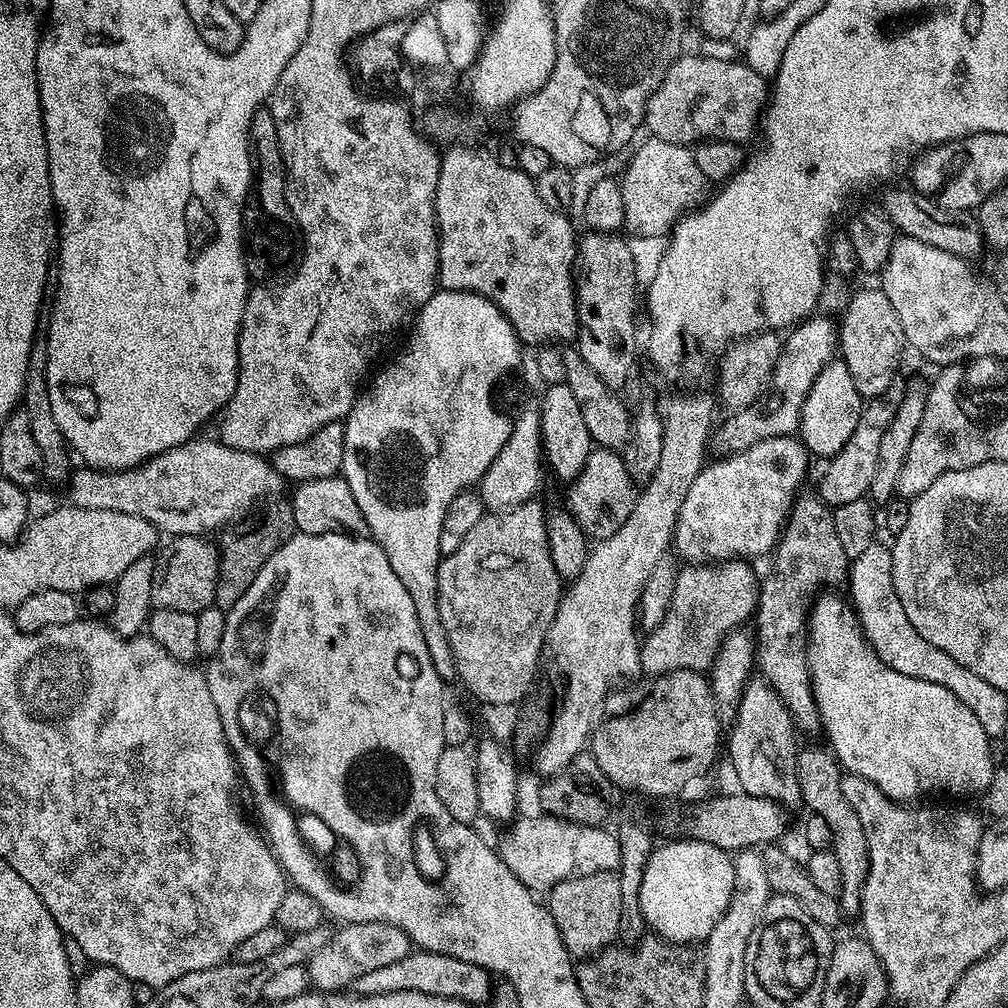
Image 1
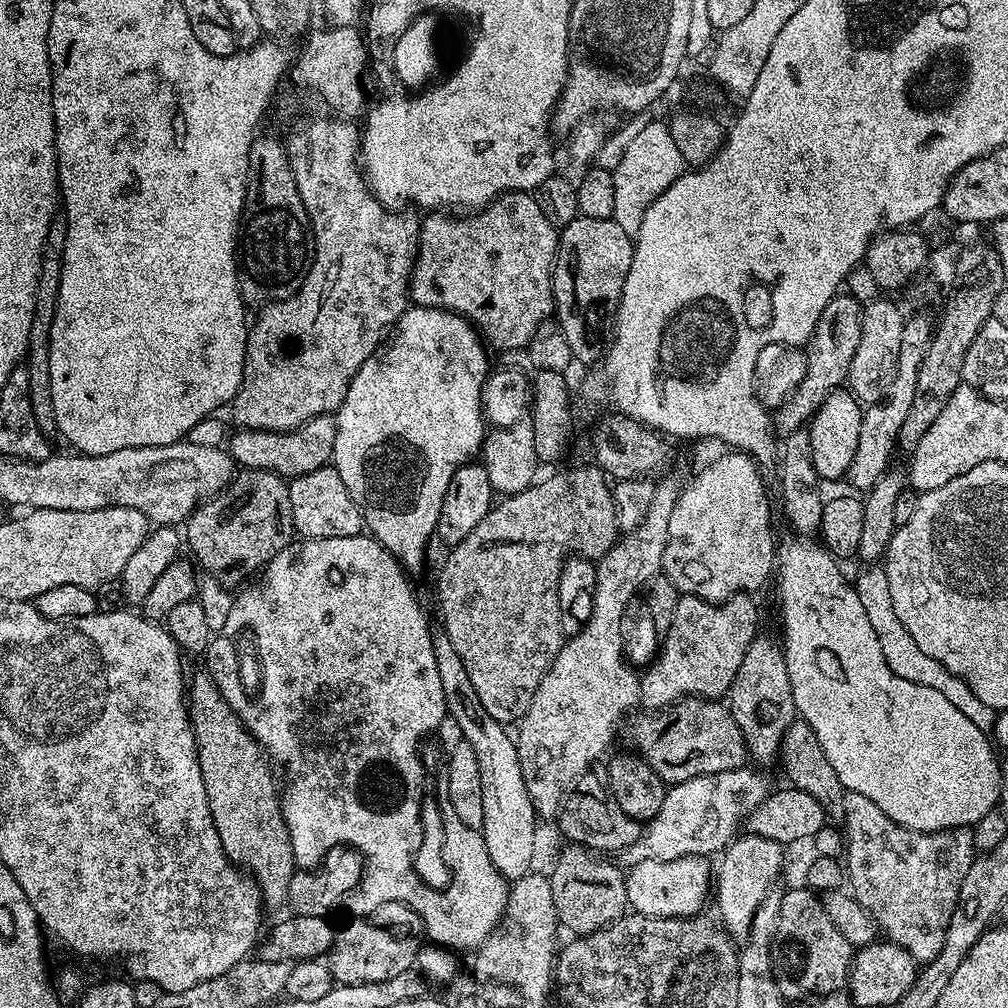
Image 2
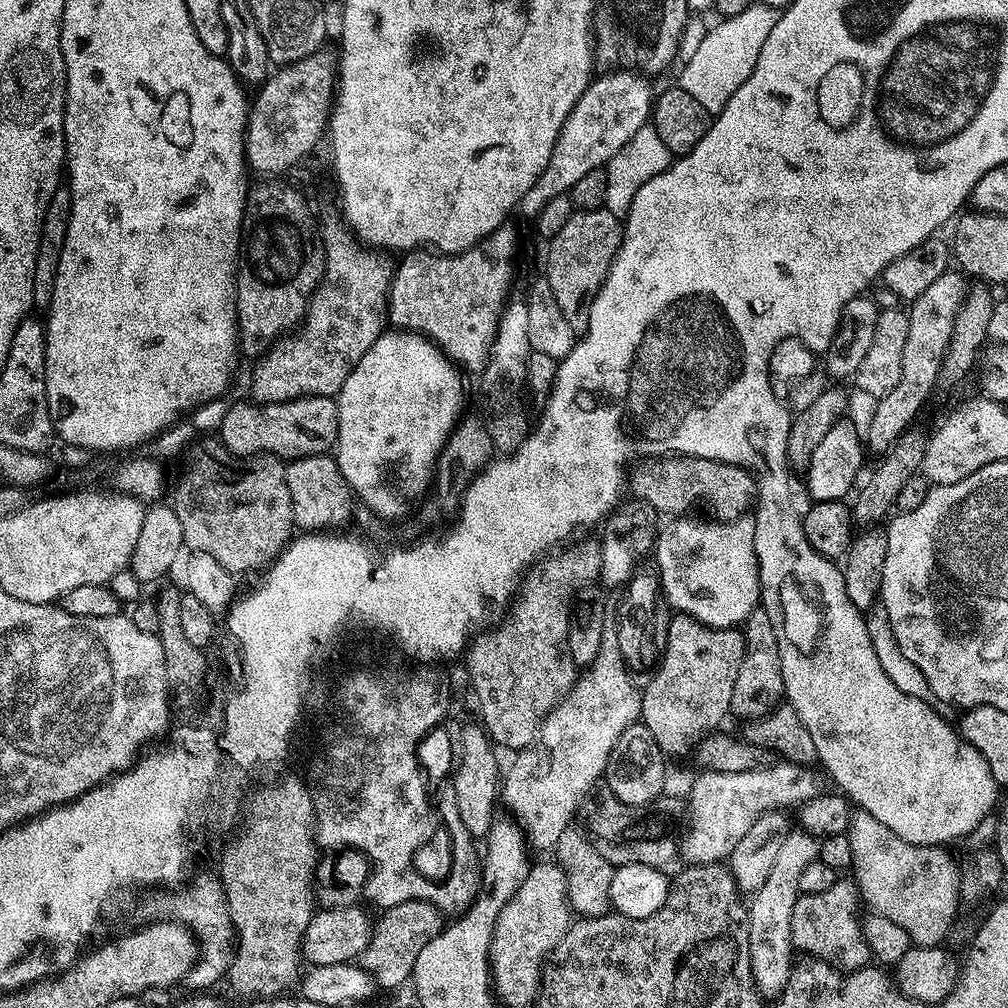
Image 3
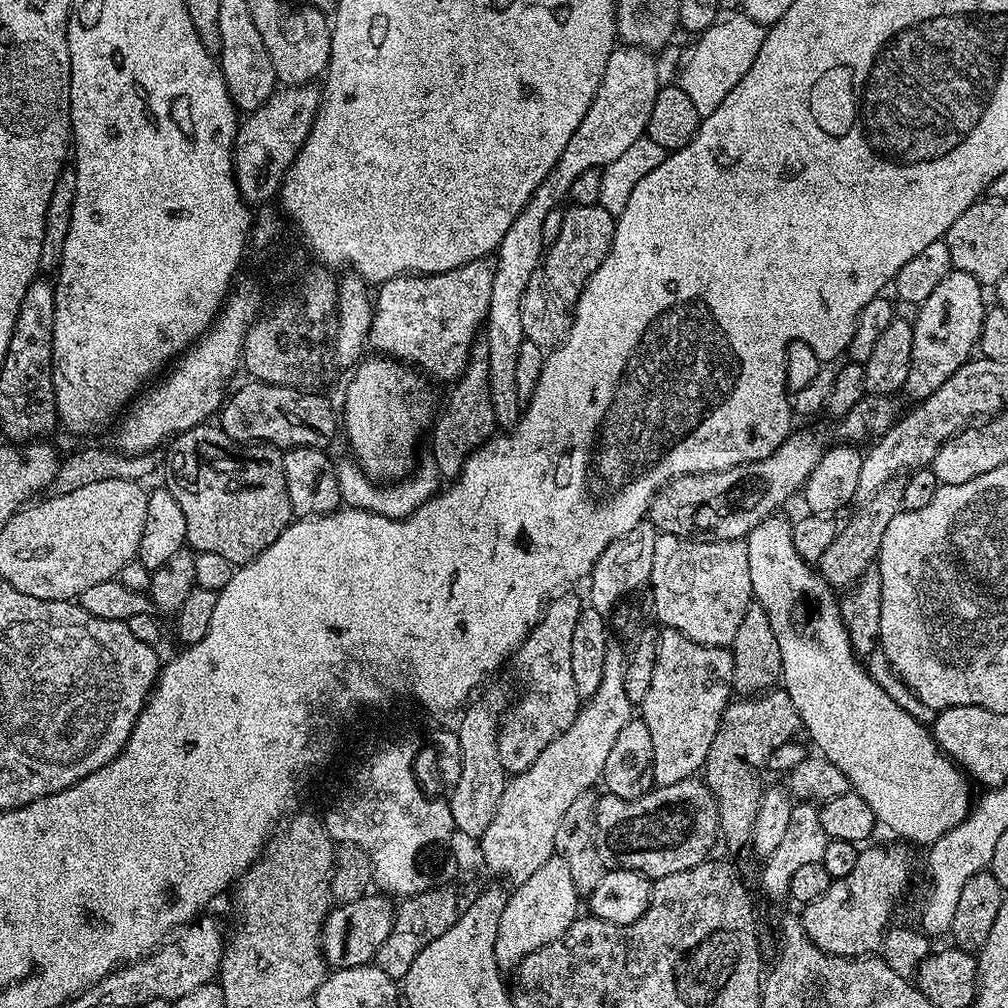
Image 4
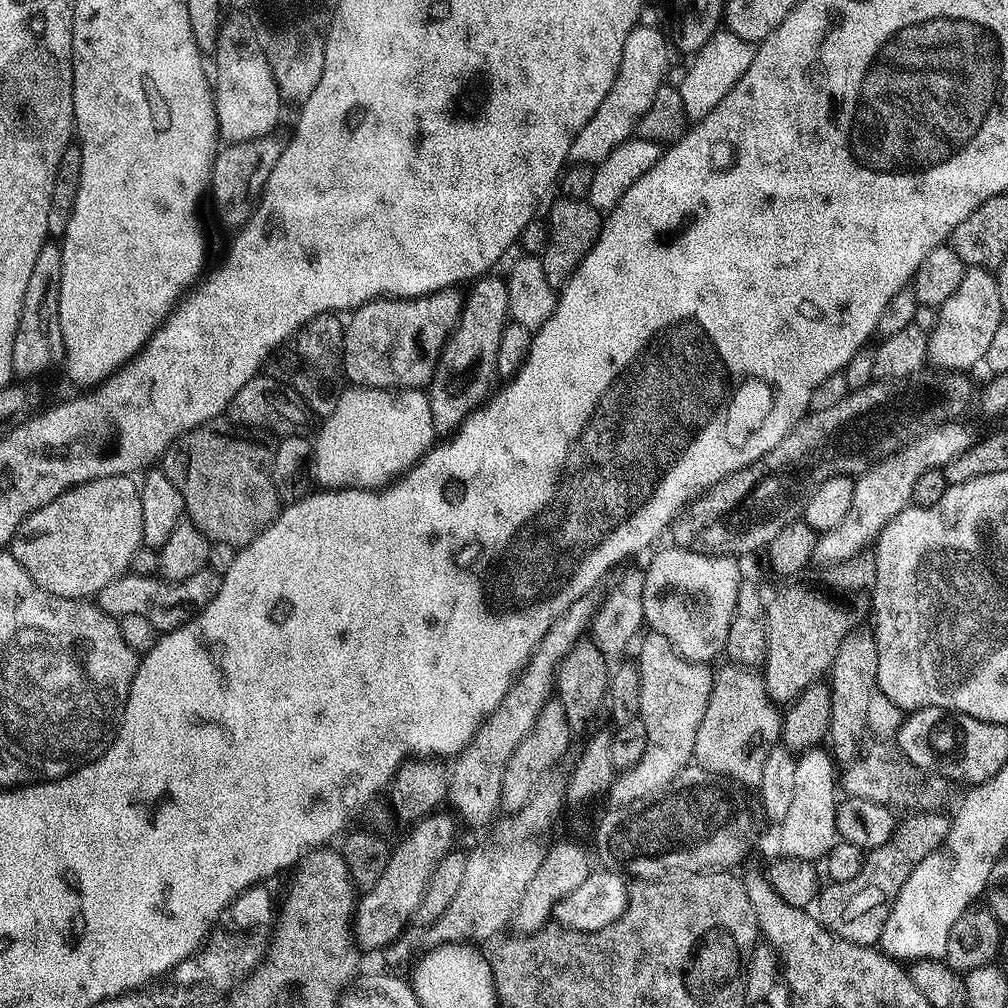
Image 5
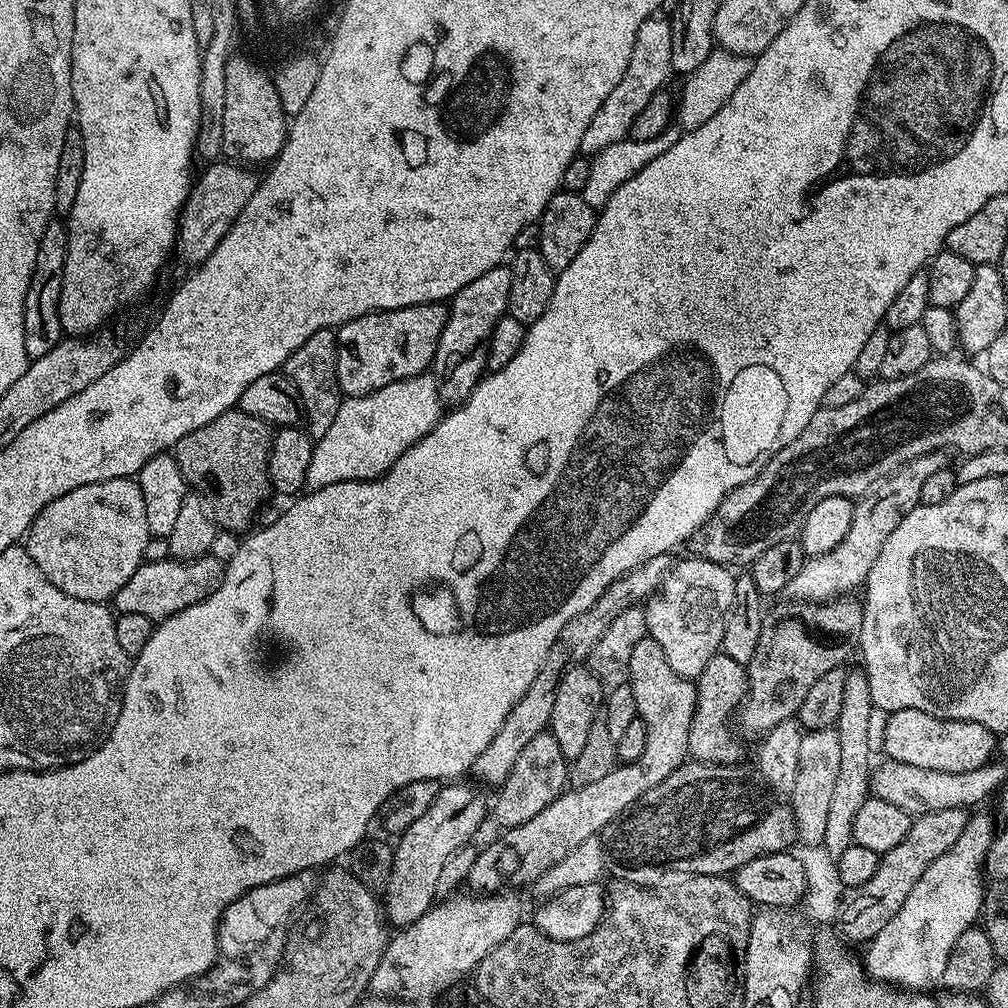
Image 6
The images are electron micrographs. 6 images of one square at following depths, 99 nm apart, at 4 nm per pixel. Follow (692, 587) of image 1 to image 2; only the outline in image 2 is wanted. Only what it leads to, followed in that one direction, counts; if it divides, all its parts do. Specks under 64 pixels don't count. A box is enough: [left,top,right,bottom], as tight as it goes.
[640,594,760,710]

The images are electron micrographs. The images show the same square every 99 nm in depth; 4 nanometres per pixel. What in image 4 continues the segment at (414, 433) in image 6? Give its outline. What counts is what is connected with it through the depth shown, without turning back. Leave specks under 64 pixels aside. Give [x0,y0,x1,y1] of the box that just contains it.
[334,454,442,520]

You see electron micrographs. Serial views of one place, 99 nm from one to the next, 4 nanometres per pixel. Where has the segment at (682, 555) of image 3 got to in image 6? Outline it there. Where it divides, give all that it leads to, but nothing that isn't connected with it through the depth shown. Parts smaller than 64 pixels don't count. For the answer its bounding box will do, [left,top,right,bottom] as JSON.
[643,560,736,681]

